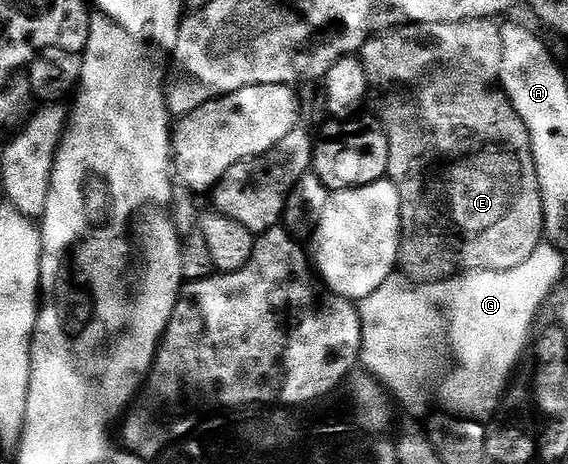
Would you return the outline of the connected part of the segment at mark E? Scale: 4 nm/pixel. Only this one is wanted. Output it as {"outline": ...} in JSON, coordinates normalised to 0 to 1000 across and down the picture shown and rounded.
{"outline":[[[847,41],[847,43],[817,43],[817,45],[803,45],[803,47],[768,47],[766,52],[711,52],[704,60],[690,60],[683,69],[667,69],[662,78],[653,78],[650,86],[646,86],[644,97],[634,106],[634,127],[637,140],[641,142],[641,151],[644,153],[644,166],[648,168],[648,177],[651,179],[651,190],[657,196],[665,196],[665,233],[673,239],[673,250],[669,248],[669,265],[674,276],[678,276],[680,287],[683,289],[683,379],[685,386],[694,390],[695,401],[701,405],[701,416],[708,427],[708,487],[711,494],[711,509],[725,509],[725,504],[732,504],[732,509],[748,511],[748,494],[757,491],[757,504],[754,500],[754,509],[757,517],[773,517],[776,526],[782,526],[796,547],[785,556],[785,573],[778,573],[775,582],[778,582],[778,599],[796,597],[808,593],[812,586],[833,586],[836,584],[831,571],[824,569],[824,565],[813,565],[810,560],[810,547],[813,547],[813,539],[817,539],[817,530],[820,526],[827,526],[827,522],[835,522],[835,517],[842,517],[842,513],[849,513],[852,504],[859,504],[866,491],[873,491],[880,478],[887,478],[891,470],[898,474],[898,466],[905,461],[905,448],[912,444],[912,470],[915,470],[915,534],[923,534],[923,539],[938,539],[947,534],[947,528],[956,524],[958,502],[961,498],[961,446],[958,444],[958,435],[954,433],[954,403],[951,401],[951,384],[944,375],[944,349],[940,347],[940,325],[937,323],[937,306],[933,304],[933,291],[930,289],[930,272],[923,272],[923,263],[915,254],[915,246],[907,237],[905,231],[898,224],[898,211],[891,205],[891,198],[886,196],[882,185],[882,166],[884,166],[884,60],[879,54],[873,56],[875,50],[868,41]]]}

